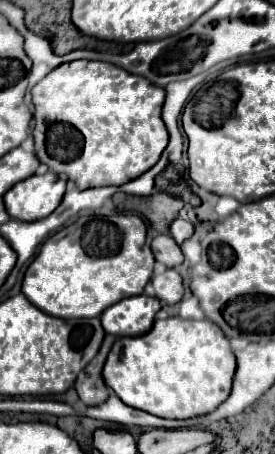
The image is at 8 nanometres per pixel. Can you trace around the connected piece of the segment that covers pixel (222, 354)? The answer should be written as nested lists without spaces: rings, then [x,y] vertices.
[[[170,317],[156,321],[154,327],[140,337],[116,339],[108,353],[102,379],[120,397],[120,401],[134,409],[142,409],[164,419],[190,419],[206,415],[214,411],[222,401],[226,401],[226,397],[230,395],[234,369],[236,361],[230,351],[230,343],[212,321],[186,321],[180,317]]]

